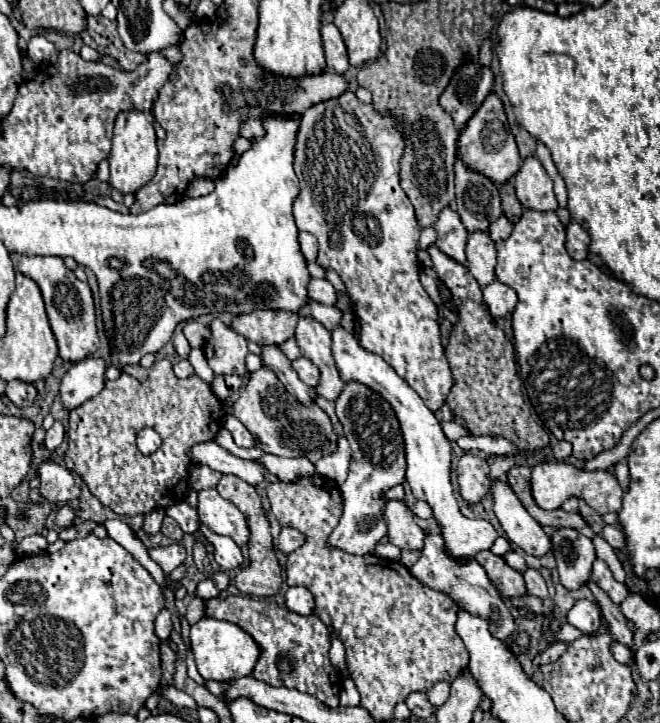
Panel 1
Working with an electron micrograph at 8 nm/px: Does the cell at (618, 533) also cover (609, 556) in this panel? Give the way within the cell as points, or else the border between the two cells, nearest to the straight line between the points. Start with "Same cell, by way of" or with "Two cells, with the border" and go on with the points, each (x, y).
Two cells, with the border (600, 535), (619, 553)

